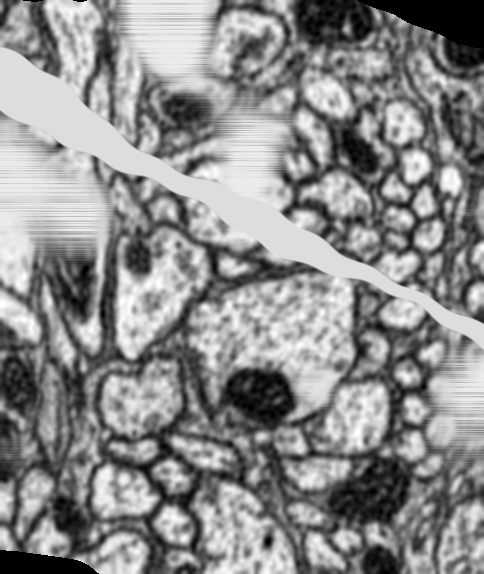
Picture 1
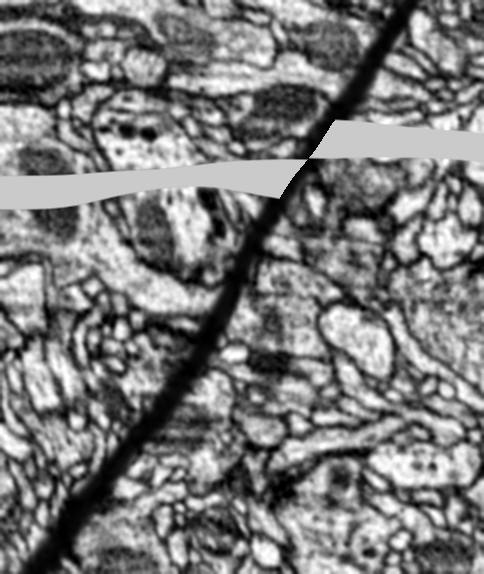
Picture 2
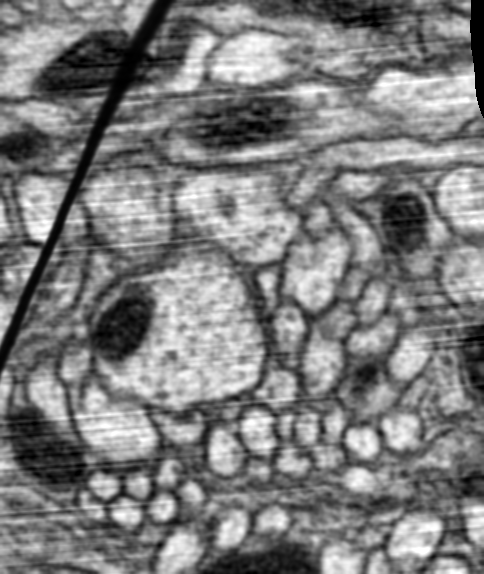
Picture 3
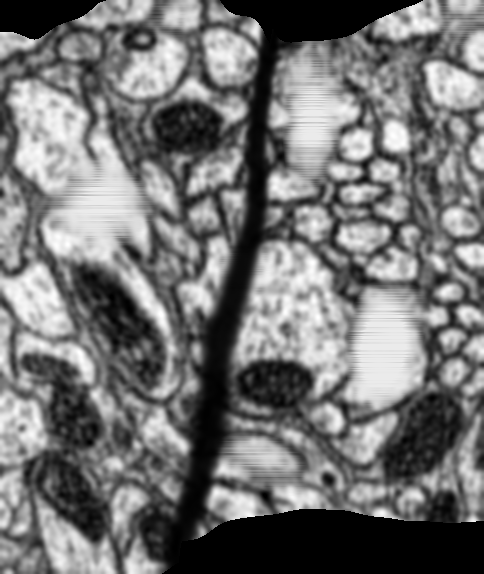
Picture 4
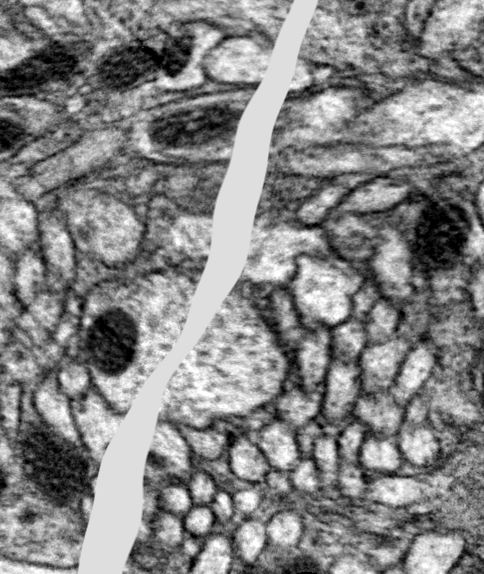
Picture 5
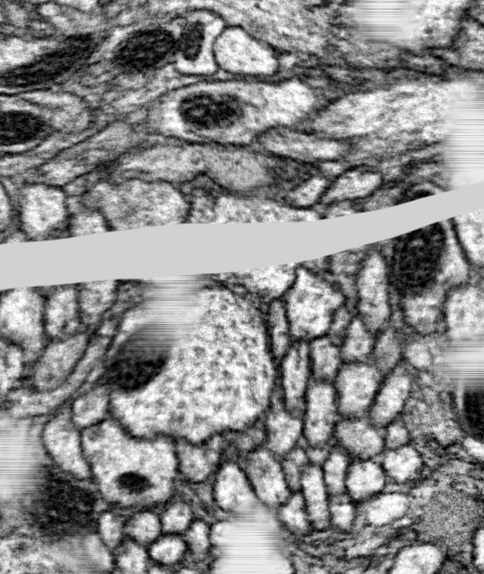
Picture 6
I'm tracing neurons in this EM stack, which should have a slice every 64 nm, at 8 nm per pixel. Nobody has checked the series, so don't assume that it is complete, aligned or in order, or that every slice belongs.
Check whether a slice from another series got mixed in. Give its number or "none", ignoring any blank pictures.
2

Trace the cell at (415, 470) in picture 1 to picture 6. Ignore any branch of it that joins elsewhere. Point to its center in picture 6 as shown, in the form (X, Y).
(101, 558)

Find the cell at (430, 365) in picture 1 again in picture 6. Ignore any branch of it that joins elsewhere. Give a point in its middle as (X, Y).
(197, 540)

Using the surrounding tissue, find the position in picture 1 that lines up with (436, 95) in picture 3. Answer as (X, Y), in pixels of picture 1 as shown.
(81, 52)

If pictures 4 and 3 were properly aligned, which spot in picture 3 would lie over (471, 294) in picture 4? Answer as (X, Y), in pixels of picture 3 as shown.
(186, 519)

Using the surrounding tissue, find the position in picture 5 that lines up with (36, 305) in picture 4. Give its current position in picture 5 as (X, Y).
(252, 54)

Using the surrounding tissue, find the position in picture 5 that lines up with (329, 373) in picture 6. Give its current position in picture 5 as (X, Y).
(352, 358)

